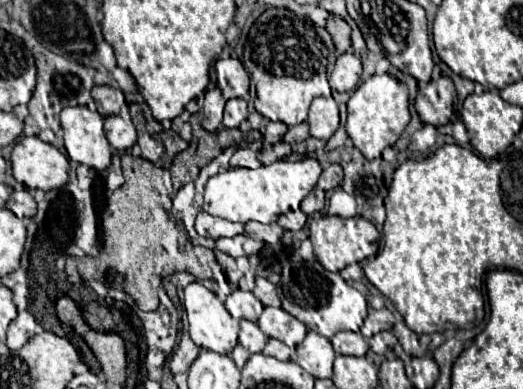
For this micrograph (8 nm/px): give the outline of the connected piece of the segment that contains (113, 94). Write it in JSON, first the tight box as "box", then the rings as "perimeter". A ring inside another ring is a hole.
{"box":[92,86,126,116],"perimeter":[[[94,86],[92,88],[92,98],[96,102],[96,110],[102,116],[118,114],[120,108],[126,104],[122,90],[120,88],[112,88],[112,86]]]}

